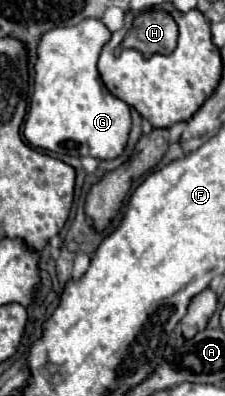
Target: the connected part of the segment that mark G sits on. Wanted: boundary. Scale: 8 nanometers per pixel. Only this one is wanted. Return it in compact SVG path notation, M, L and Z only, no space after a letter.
M85 18L69 28L53 28L39 38L33 98L23 126L23 134L33 146L99 160L111 160L123 152L131 130L129 106L109 94L97 72L99 52L109 38L111 32L97 18Z

